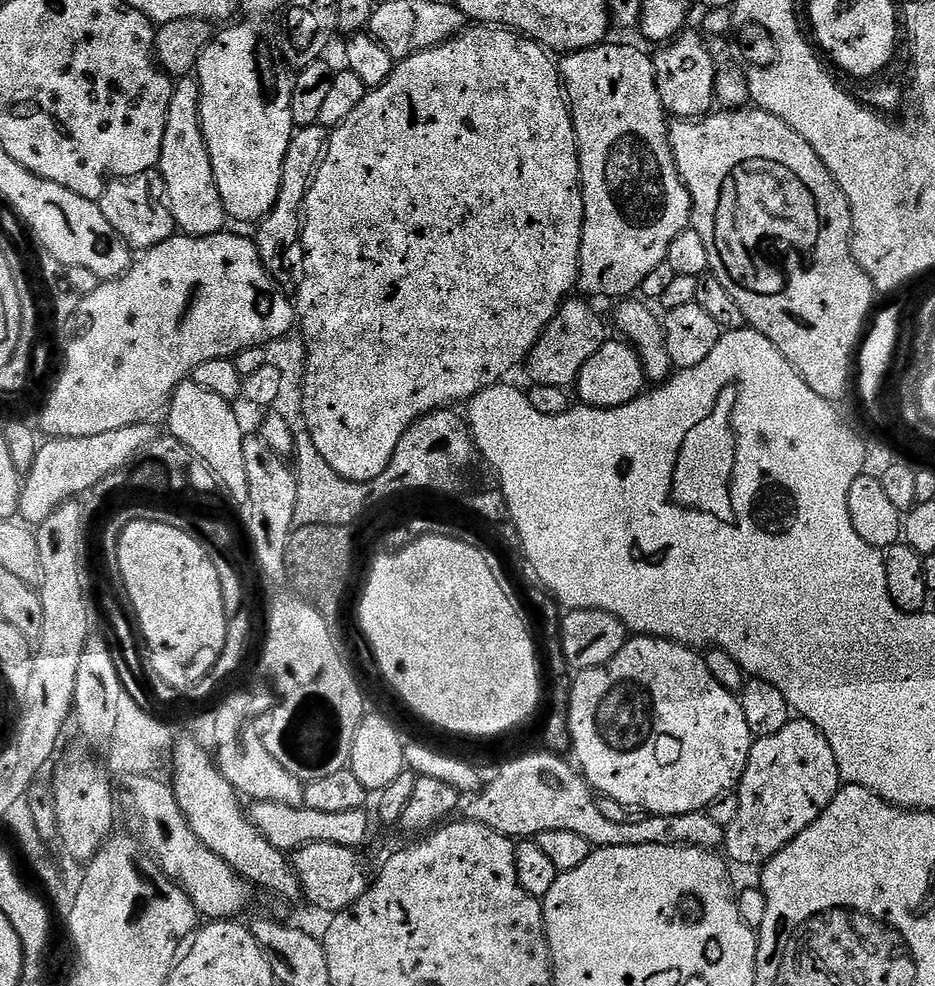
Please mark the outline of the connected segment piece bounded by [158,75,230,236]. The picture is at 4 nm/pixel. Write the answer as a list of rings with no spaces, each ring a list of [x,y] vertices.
[[[191,75],[175,81],[170,110],[166,114],[166,134],[162,134],[162,154],[158,165],[166,182],[168,205],[177,229],[186,236],[209,236],[225,231],[230,217],[222,206],[218,182],[214,182],[214,166],[200,125],[200,81]]]

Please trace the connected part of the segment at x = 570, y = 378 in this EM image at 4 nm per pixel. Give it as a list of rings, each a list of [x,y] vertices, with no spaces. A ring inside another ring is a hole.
[[[576,299],[565,300],[558,314],[554,314],[550,326],[546,326],[546,330],[532,348],[526,361],[526,369],[528,368],[528,376],[533,385],[571,389],[578,374],[582,374],[582,366],[586,366],[586,362],[590,362],[590,358],[594,358],[594,354],[598,354],[604,344],[606,333],[599,314],[587,304],[587,299]]]

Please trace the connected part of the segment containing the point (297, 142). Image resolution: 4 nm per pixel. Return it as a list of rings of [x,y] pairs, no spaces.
[[[320,123],[296,128],[292,133],[292,141],[286,150],[286,162],[282,166],[282,186],[278,190],[278,202],[274,202],[274,210],[270,210],[270,214],[259,221],[255,229],[257,232],[254,233],[260,261],[269,270],[275,269],[276,256],[282,255],[287,248],[295,249],[300,243],[304,199],[316,176],[316,169],[324,159],[324,151],[328,149],[329,135],[329,129],[322,127]]]

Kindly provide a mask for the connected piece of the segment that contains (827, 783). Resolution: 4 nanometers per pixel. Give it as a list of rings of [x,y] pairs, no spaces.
[[[792,718],[778,734],[757,739],[735,793],[738,814],[724,833],[722,848],[728,851],[727,859],[733,865],[767,864],[774,854],[794,842],[810,822],[818,819],[841,787],[834,750],[830,750],[830,742],[826,742],[822,730],[818,730],[814,722]]]

